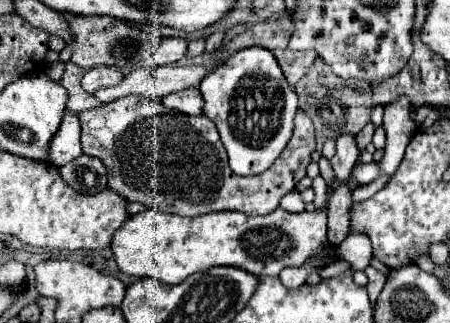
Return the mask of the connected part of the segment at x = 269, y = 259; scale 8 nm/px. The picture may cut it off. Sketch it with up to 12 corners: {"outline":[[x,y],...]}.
{"outline":[[326,211],[182,217],[116,231],[122,273],[178,285],[216,265],[278,275],[340,259]]}

